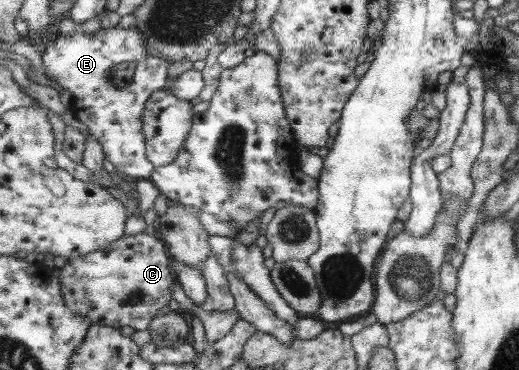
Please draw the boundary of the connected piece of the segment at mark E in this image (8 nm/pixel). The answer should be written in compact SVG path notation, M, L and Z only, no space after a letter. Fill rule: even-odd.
M118 26L101 28L95 33L77 31L69 40L58 37L57 43L42 51L42 58L47 77L73 95L74 116L88 127L89 133L104 147L107 161L111 161L122 176L149 180L156 167L147 157L143 115L151 96L167 87L171 81L171 62L153 55L141 31L135 26L128 29ZM128 61L137 63L136 74L131 85L119 89L109 83L107 72L114 65Z

